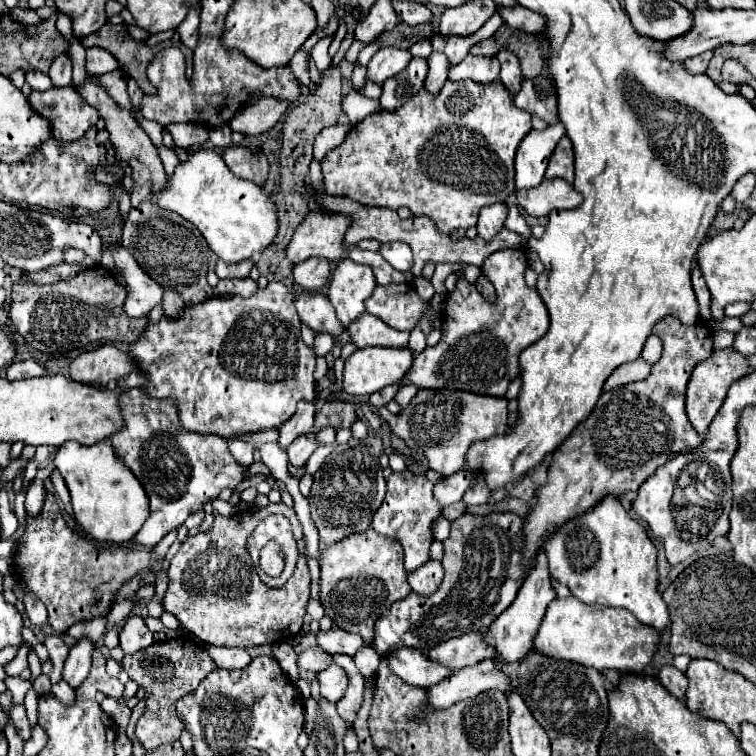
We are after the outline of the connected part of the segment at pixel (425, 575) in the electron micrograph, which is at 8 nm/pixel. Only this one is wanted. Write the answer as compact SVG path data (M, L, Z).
M428 559L426 565L422 565L422 569L414 571L414 573L408 573L408 583L416 593L430 595L430 593L434 593L438 589L442 577L444 577L442 563Z

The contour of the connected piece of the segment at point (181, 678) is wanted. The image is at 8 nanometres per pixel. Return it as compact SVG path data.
M178 637L152 643L150 647L132 655L124 655L122 667L130 675L130 679L134 679L148 693L146 713L140 717L136 725L136 739L146 751L154 751L160 745L178 741L180 733L184 731L184 723L176 717L176 701L186 693L194 691L216 665L200 643L188 637Z

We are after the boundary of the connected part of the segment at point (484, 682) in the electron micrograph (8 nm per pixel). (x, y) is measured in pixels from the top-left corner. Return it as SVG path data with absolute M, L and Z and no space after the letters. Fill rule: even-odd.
M486 659L472 667L458 669L458 673L452 673L450 677L432 685L432 689L428 689L428 701L436 709L446 709L486 689L498 689L502 693L514 689L512 679L496 665L494 659Z

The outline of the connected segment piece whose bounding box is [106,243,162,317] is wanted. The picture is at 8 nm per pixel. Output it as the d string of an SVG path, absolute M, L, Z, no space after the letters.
M108 243L106 247L110 255L114 257L114 267L122 271L122 277L126 281L128 297L124 303L124 311L128 317L144 317L162 301L162 287L150 279L146 271L138 267L134 257L128 253L128 249L120 243Z

